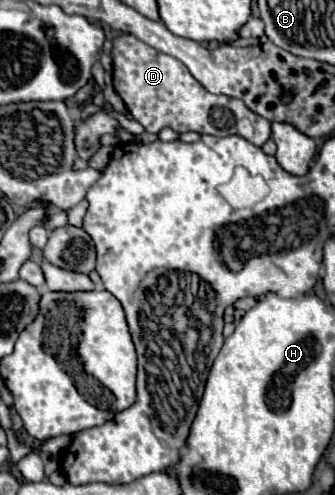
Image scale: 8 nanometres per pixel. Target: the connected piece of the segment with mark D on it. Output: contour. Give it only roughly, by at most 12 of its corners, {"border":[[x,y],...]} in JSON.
{"border":[[113,40],[113,86],[153,134],[237,134],[263,146],[271,122],[209,94],[177,58]]}

